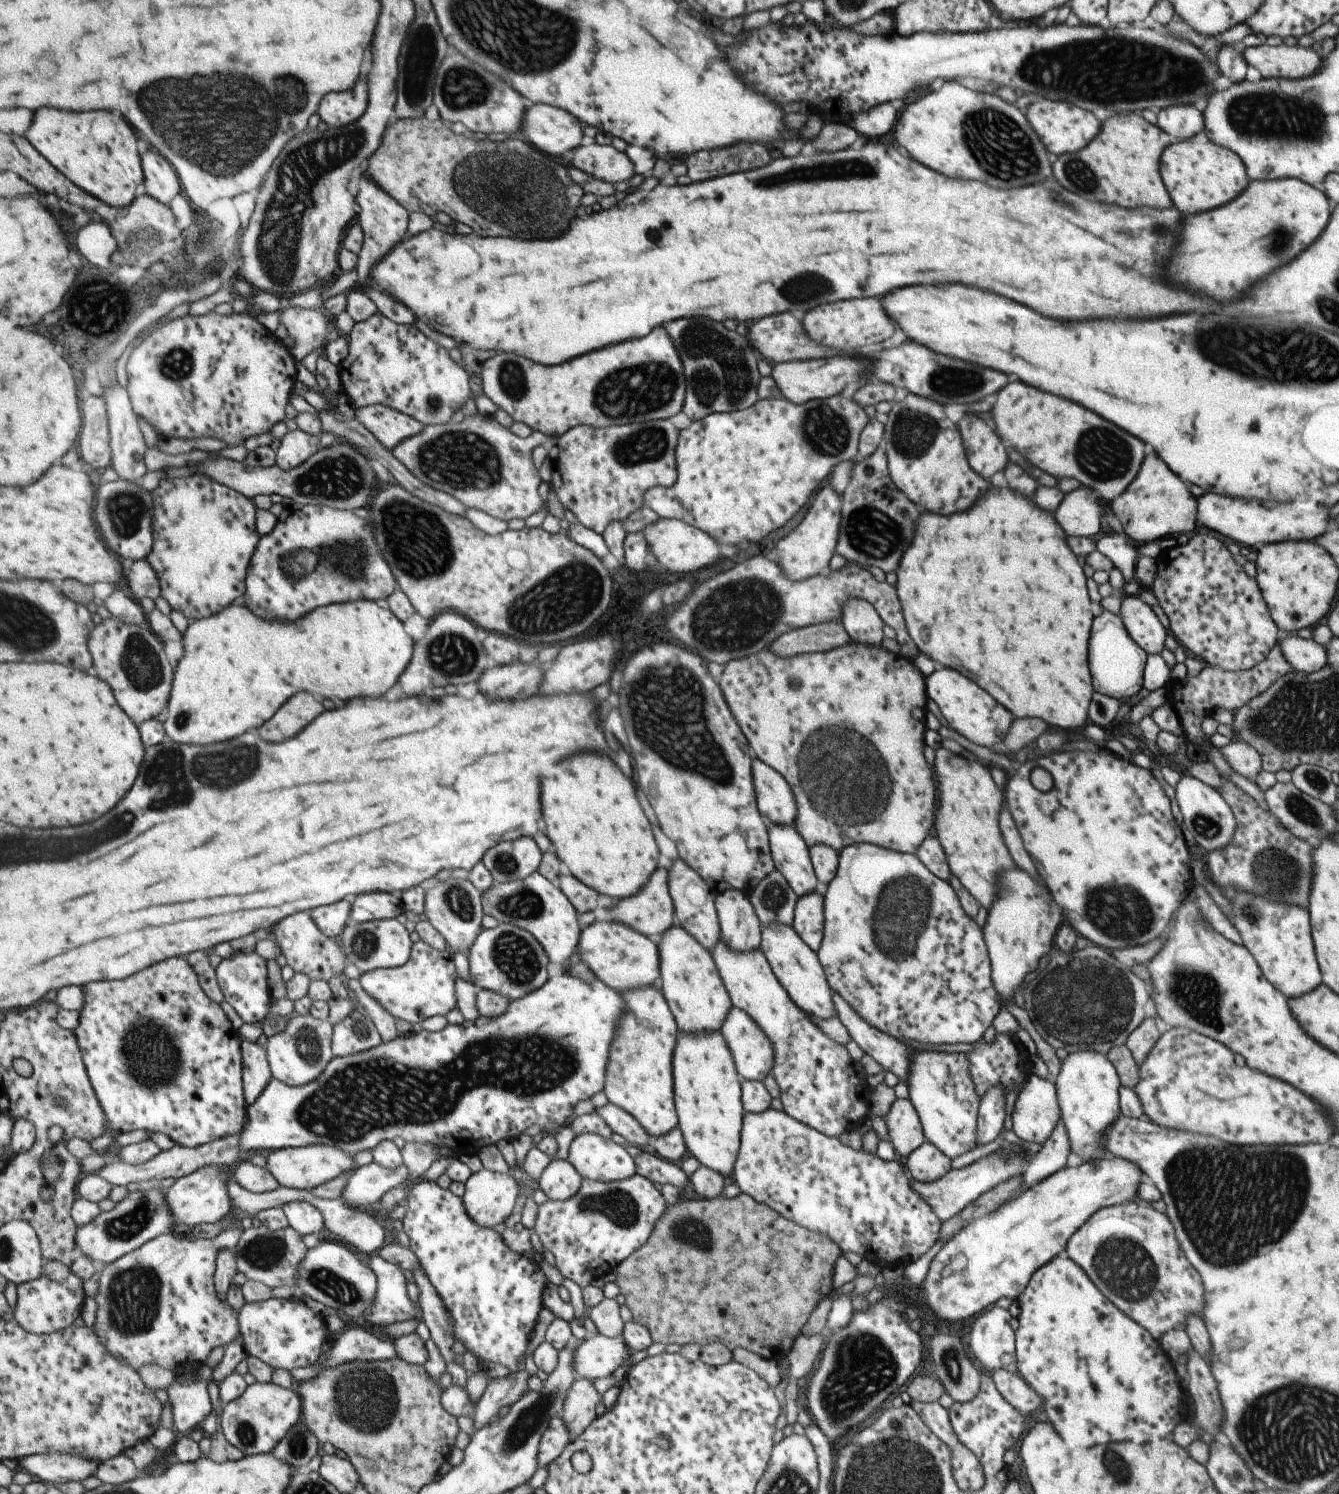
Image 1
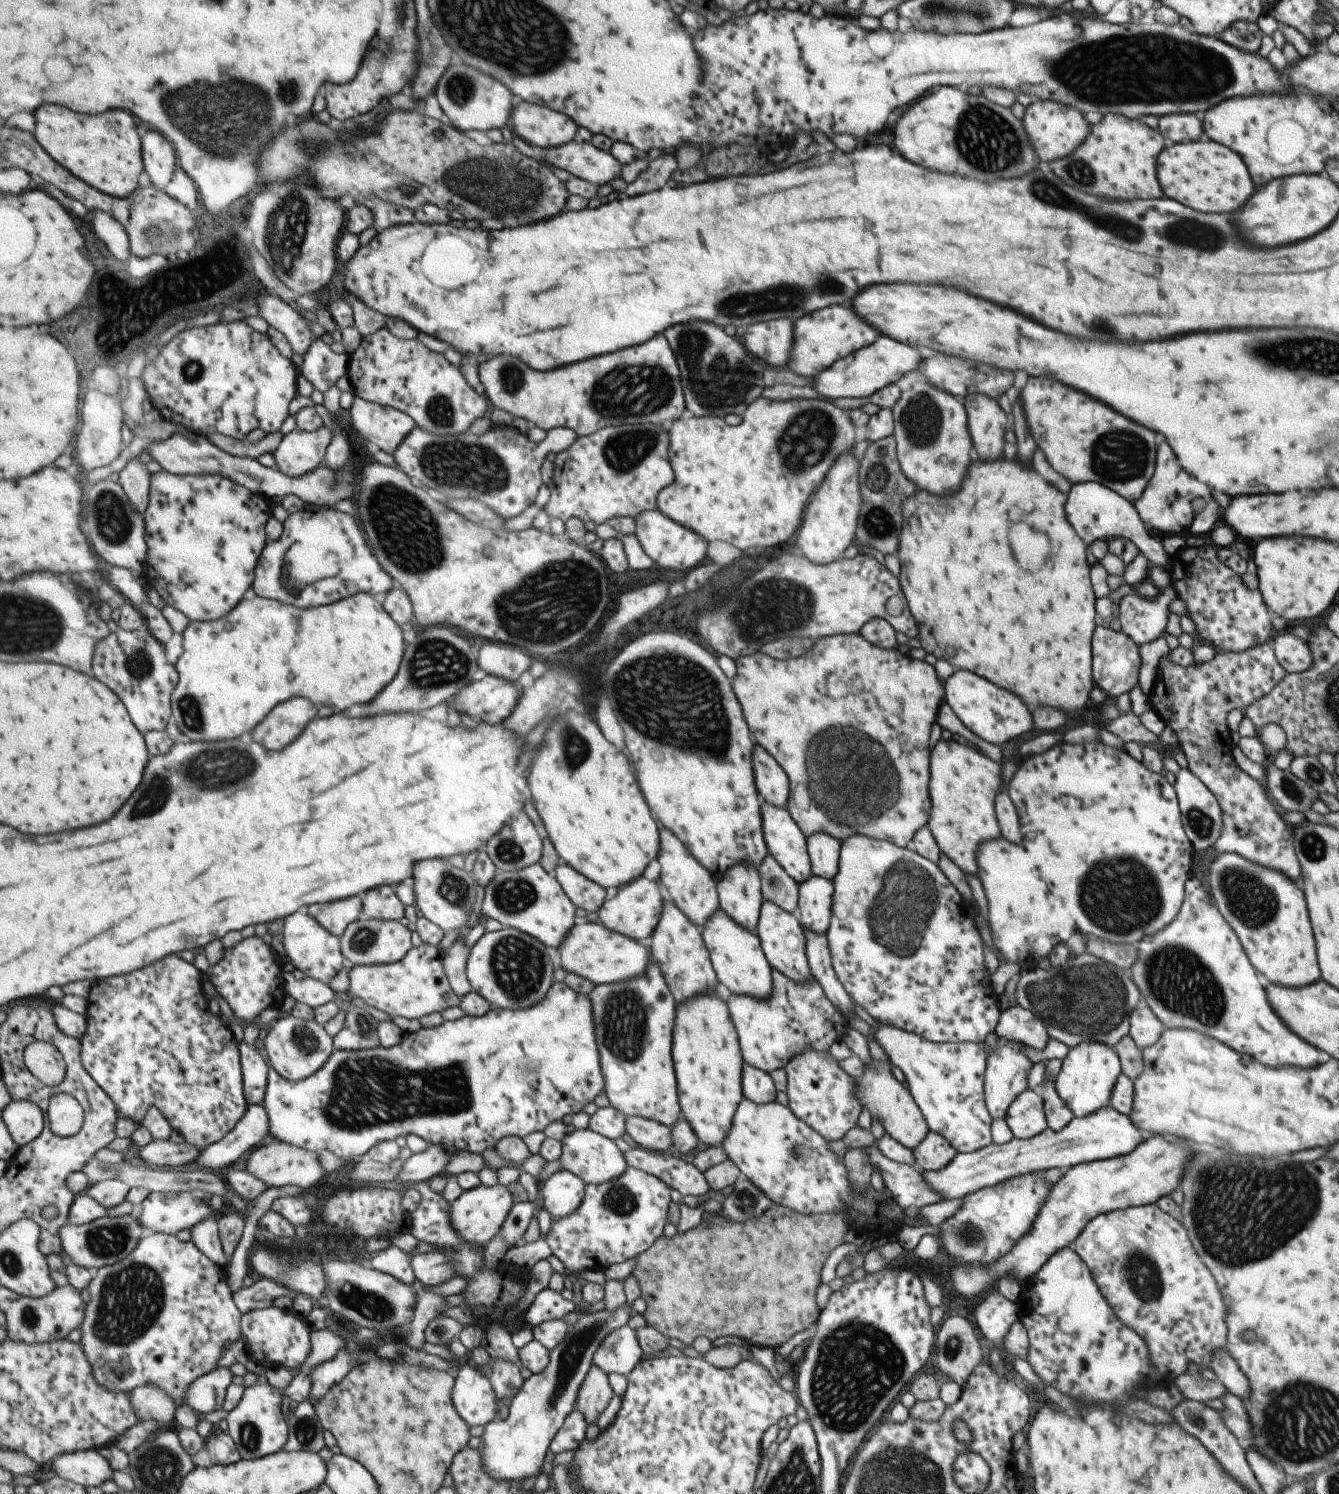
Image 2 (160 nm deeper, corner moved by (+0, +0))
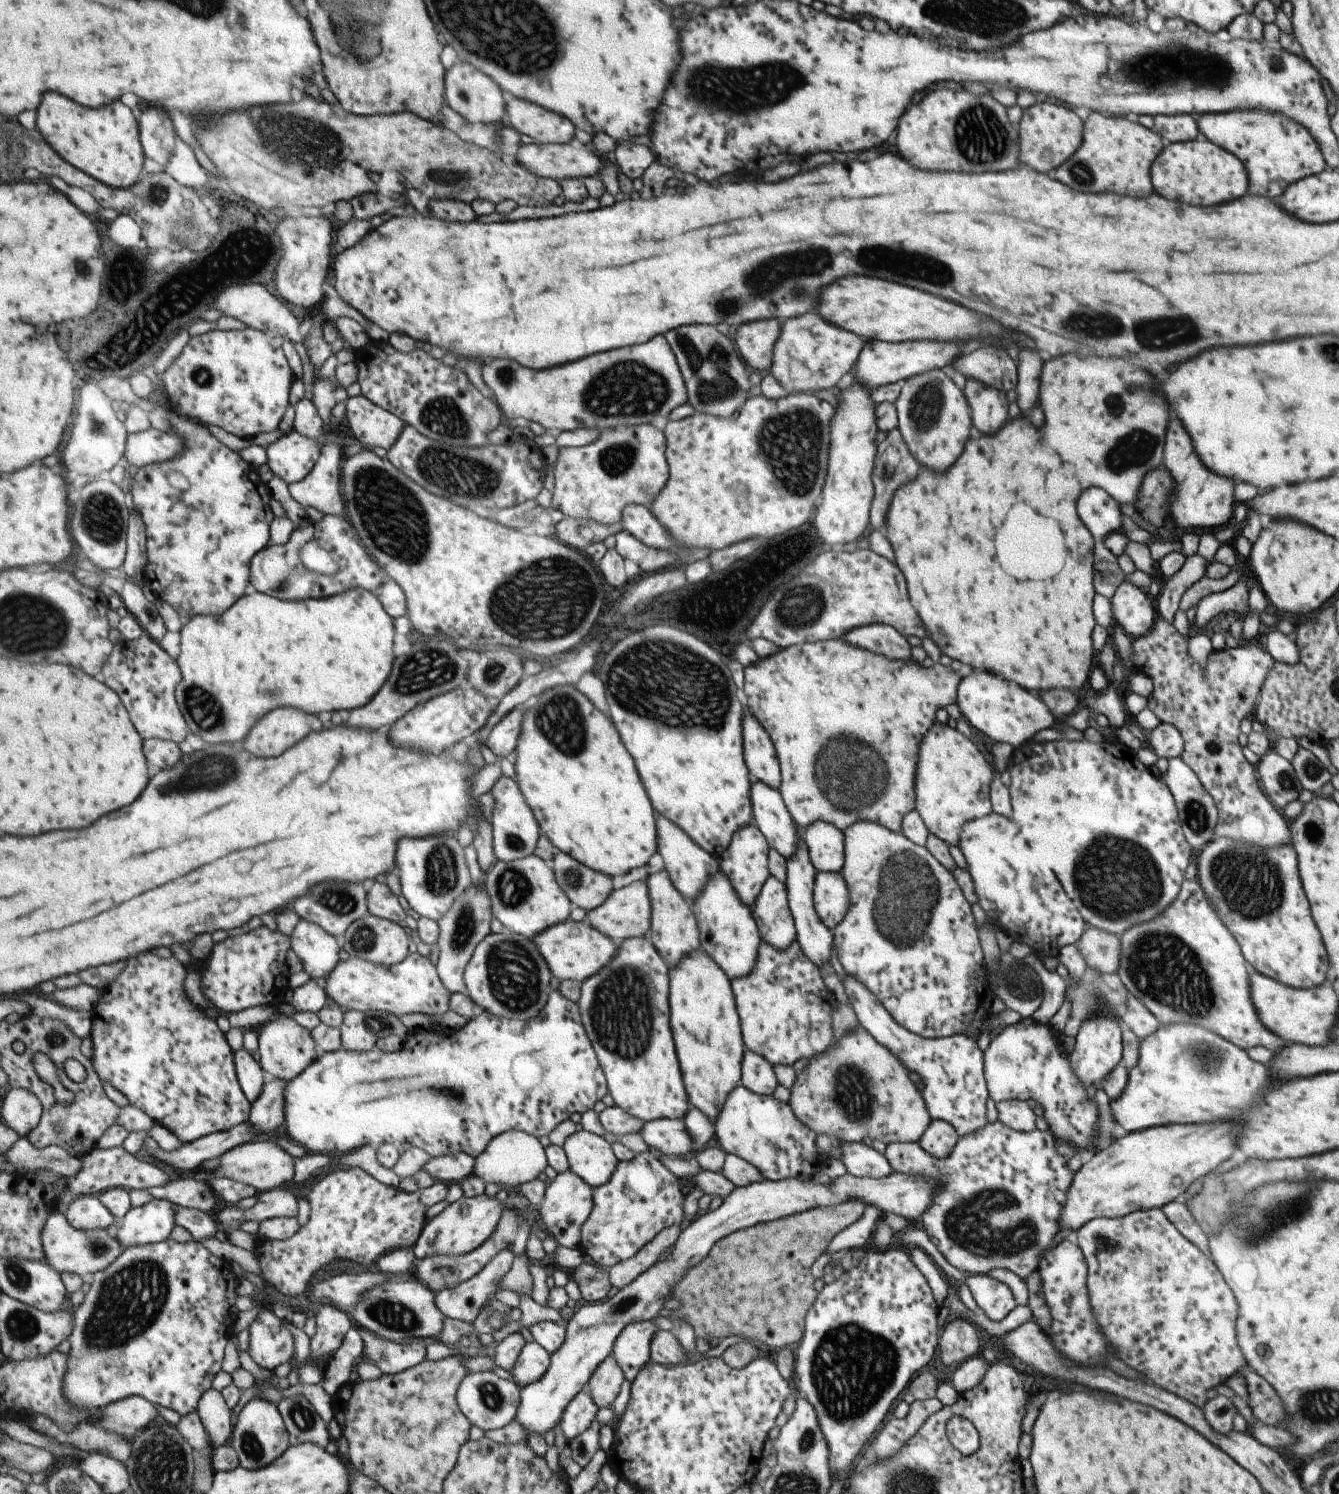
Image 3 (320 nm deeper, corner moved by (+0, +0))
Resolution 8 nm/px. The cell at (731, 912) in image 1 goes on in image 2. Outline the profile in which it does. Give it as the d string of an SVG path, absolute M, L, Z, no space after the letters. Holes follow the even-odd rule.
M747 863L733 865L716 879L719 909L742 928L755 932L763 899L757 868Z

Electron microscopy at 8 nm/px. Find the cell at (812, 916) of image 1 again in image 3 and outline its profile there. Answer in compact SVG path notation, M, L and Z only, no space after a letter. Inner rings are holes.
M816 871L812 901L820 921L833 930L843 920L849 906L848 890L841 873Z

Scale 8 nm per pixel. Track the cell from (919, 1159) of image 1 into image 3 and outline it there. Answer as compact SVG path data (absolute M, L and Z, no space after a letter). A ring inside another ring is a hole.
M931 1119L923 1134L919 1137L918 1145L932 1157L946 1157L957 1142L958 1134L946 1120Z

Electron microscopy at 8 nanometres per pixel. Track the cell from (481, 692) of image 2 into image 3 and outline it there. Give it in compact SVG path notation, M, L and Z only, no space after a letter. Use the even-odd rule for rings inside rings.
M469 685L461 686L457 690L417 704L411 712L398 720L399 724L393 724L389 734L395 746L442 755L445 752L449 753L452 746L461 741L469 743L489 721L491 713L491 704L483 692Z

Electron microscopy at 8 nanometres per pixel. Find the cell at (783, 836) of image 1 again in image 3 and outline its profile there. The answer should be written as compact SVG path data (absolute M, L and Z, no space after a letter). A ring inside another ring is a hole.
M751 779L749 798L752 823L765 837L769 849L775 849L784 859L798 845L797 830L777 789Z

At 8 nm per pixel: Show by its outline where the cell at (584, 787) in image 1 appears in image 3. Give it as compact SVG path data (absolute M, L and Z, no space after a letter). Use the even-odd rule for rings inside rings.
M573 684L565 686L555 686L551 690L545 690L541 696L535 698L535 702L526 705L526 713L522 722L521 734L518 740L515 755L513 757L515 764L516 781L538 818L543 832L553 841L553 844L564 853L570 854L575 860L582 862L585 866L590 866L599 872L617 876L631 872L633 869L647 866L647 860L655 850L655 827L653 824L653 812L651 812L652 802L647 800L647 789L644 785L642 775L638 771L638 765L634 756L629 754L627 746L621 740L621 734L613 720L605 716L579 688Z

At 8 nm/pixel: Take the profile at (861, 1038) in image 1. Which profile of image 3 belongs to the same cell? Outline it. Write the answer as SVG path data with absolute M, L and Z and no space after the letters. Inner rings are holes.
M795 826L795 830L797 830L797 836L799 836L798 845L795 845L794 853L785 859L786 877L783 883L786 886L787 906L789 907L796 932L795 940L798 942L802 953L811 962L814 962L814 965L817 967L821 962L829 961L828 958L833 937L832 931L820 921L819 915L815 912L812 901L812 888L816 870L810 863L808 848L802 839L801 828Z

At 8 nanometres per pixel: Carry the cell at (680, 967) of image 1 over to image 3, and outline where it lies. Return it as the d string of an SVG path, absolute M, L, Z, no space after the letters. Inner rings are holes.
M664 868L653 871L652 873L649 873L647 875L647 880L645 882L647 883L647 886L648 886L649 899L653 908L652 910L653 920L652 920L652 925L651 925L651 930L650 930L651 934L648 934L651 940L651 943L654 945L655 950L658 951L660 955L662 955L662 958L666 961L667 966L672 967L673 965L679 965L681 964L681 960L685 960L685 958L687 958L687 956L690 956L691 953L698 952L698 951L693 951L693 948L699 948L699 941L700 941L699 930L698 928L695 928L695 914L691 914L691 910L689 910L689 906L685 904L685 900L683 900L682 894L679 894L679 891L674 886L674 883L670 881L670 877L666 873L666 870Z

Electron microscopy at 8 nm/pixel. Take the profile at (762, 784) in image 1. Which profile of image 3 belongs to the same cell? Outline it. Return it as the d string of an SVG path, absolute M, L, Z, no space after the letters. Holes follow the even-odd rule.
M745 704L742 708L741 732L742 755L749 777L777 789L780 785L780 770L773 743Z

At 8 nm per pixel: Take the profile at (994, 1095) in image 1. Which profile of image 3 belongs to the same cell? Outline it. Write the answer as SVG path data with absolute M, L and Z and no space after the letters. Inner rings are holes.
M1031 1015L1020 1019L1016 1023L1006 1025L1002 1030L990 1040L987 1048L982 1052L984 1079L988 1098L995 1103L1005 1099L1021 1099L1022 1101L1033 1100L1043 1110L1042 1117L1046 1120L1049 1132L1055 1139L1068 1141L1084 1158L1093 1156L1097 1152L1092 1147L1092 1139L1096 1136L1098 1130L1098 1110L1096 1100L1087 1098L1085 1086L1072 1073L1070 1062L1068 1061L1068 1052L1059 1050L1058 1037L1049 1033L1049 1024L1037 1022Z

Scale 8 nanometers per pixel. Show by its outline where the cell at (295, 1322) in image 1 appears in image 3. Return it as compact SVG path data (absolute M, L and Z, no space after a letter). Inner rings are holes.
M269 1307L259 1310L249 1329L248 1354L257 1365L273 1372L282 1364L293 1363L295 1338Z

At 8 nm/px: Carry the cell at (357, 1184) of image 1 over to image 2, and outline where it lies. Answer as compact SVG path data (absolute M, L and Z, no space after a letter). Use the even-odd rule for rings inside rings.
M428 1145L424 1151L414 1154L404 1164L402 1173L398 1178L387 1185L399 1187L402 1183L405 1184L405 1182L419 1180L429 1182L431 1178L446 1174L446 1168L453 1157L453 1152L442 1146Z

